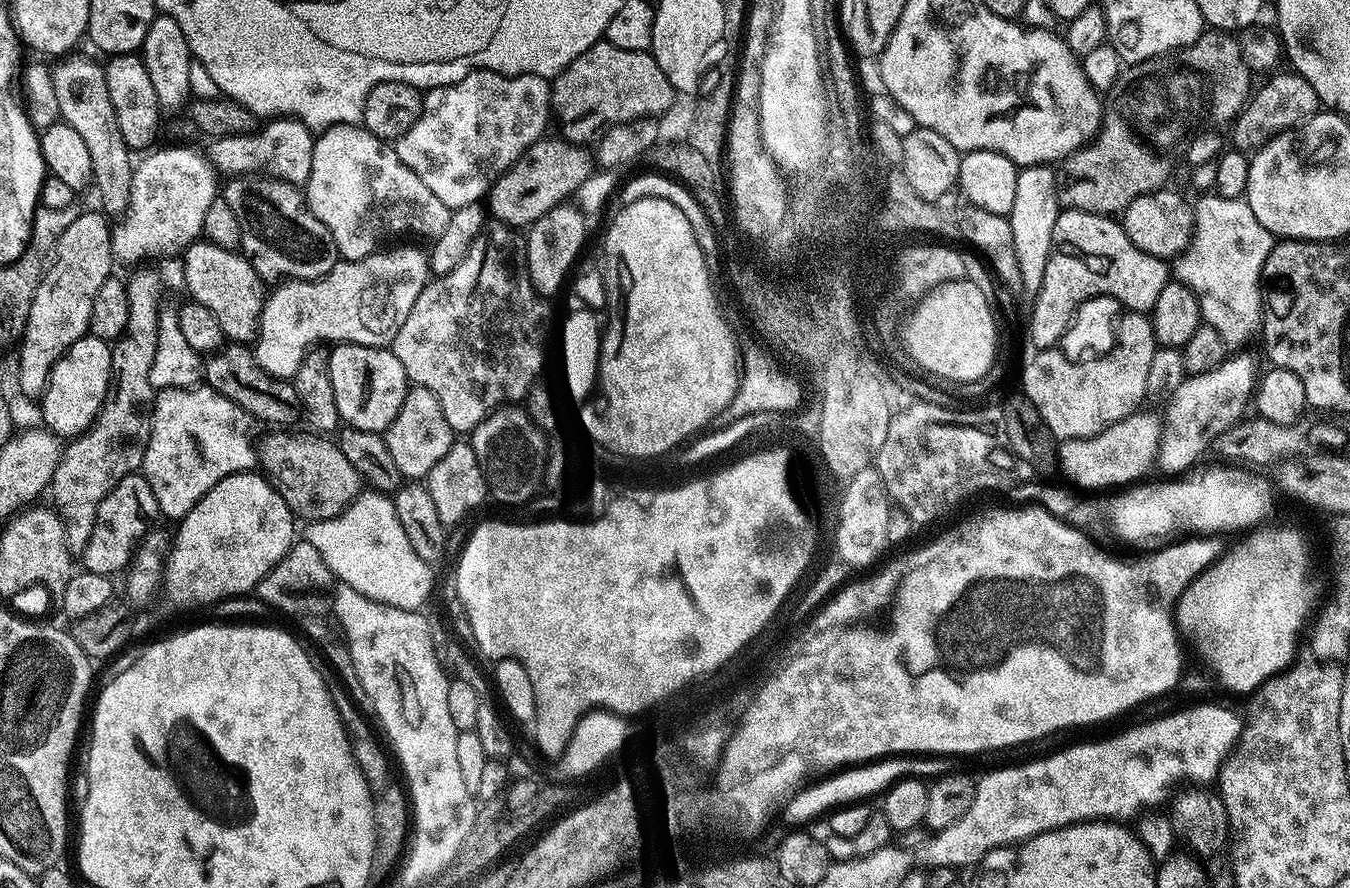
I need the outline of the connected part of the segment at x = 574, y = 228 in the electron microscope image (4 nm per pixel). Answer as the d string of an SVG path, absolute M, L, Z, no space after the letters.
M565 202L551 208L529 227L525 237L531 284L536 292L545 298L551 298L561 288L588 236L587 215L579 205L571 204L573 203Z

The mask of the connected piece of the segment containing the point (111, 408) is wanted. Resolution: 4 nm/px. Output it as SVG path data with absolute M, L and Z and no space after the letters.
M140 266L132 277L127 277L128 305L130 318L126 322L126 330L119 340L112 344L112 377L108 383L108 393L100 407L100 413L95 422L81 432L79 436L69 439L60 456L57 469L54 470L50 485L52 492L51 503L54 511L60 516L64 524L64 537L68 552L74 558L83 557L86 546L90 542L90 534L94 534L94 518L102 498L122 482L122 478L139 473L144 466L144 455L150 442L152 433L152 411L156 401L157 389L150 382L150 368L154 365L155 351L158 350L158 336L160 317L160 295L164 292L164 284L160 276L152 268Z

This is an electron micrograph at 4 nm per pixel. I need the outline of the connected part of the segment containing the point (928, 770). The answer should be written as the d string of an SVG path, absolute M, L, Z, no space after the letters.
M899 756L882 758L878 761L871 761L859 766L852 766L836 773L827 775L819 779L816 784L809 783L801 787L782 809L782 816L785 816L789 827L796 828L804 826L820 814L825 815L845 804L857 803L868 800L870 796L881 795L886 792L899 779L915 778L928 780L944 775L949 775L957 771L957 761L953 757L937 756Z

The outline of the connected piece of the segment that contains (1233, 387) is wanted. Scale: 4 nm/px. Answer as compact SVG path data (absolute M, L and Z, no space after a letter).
M1246 353L1229 355L1206 374L1189 375L1167 401L1168 414L1163 417L1164 437L1160 440L1158 468L1164 474L1184 474L1197 463L1204 451L1211 449L1224 431L1240 423L1250 408L1258 383L1256 360Z

